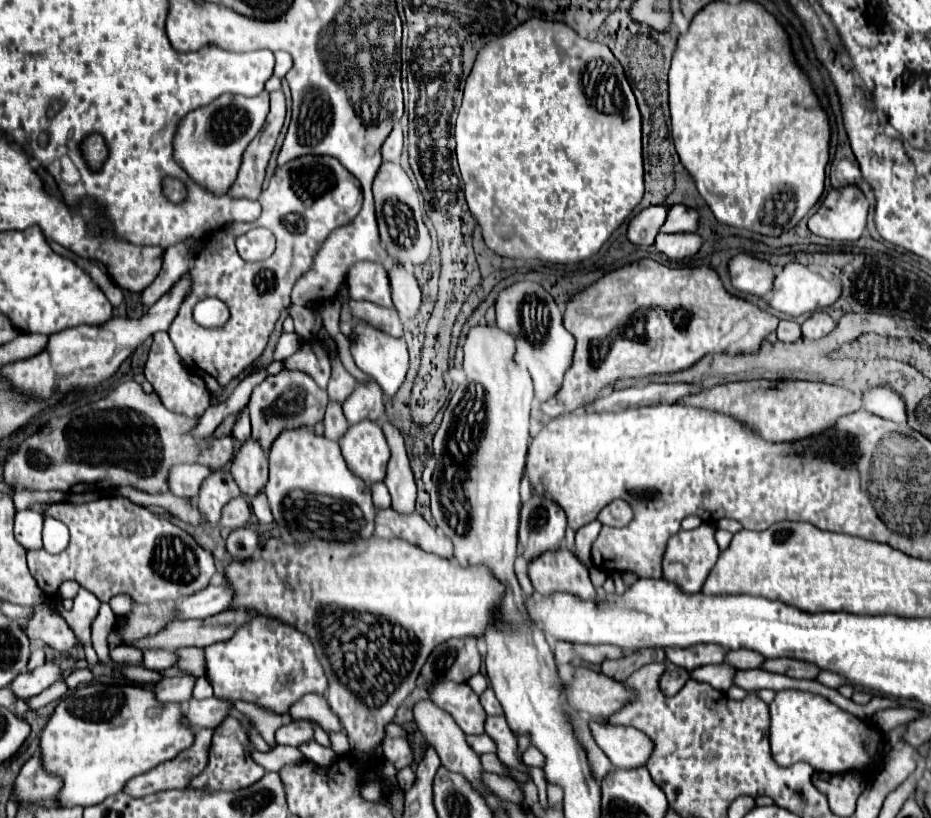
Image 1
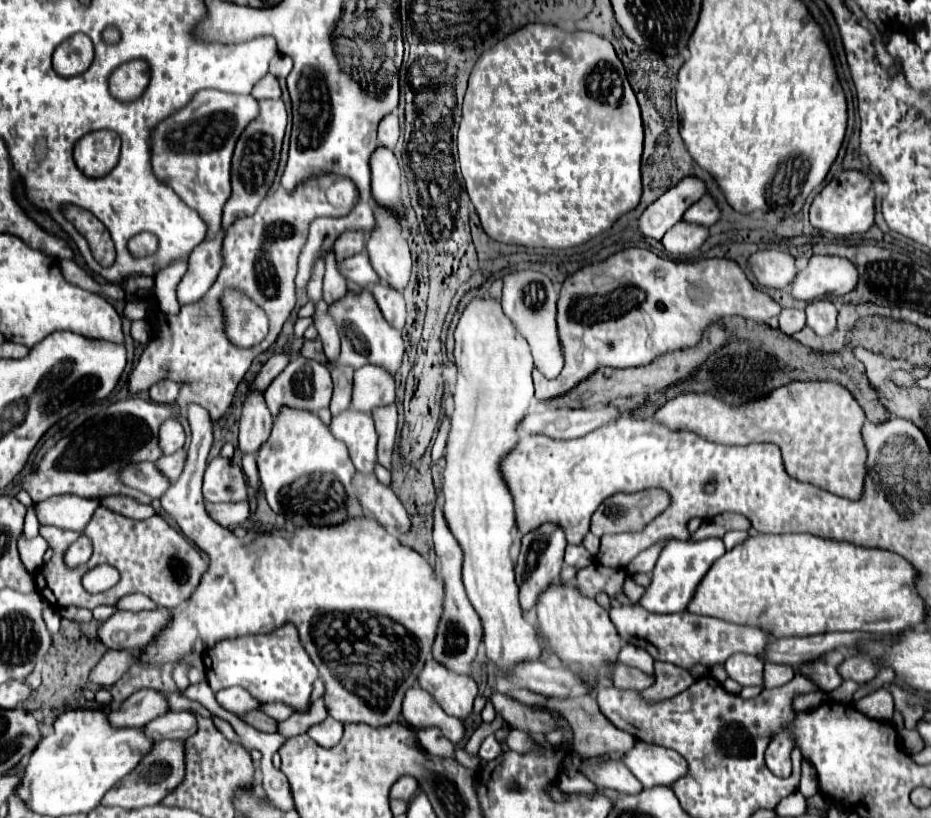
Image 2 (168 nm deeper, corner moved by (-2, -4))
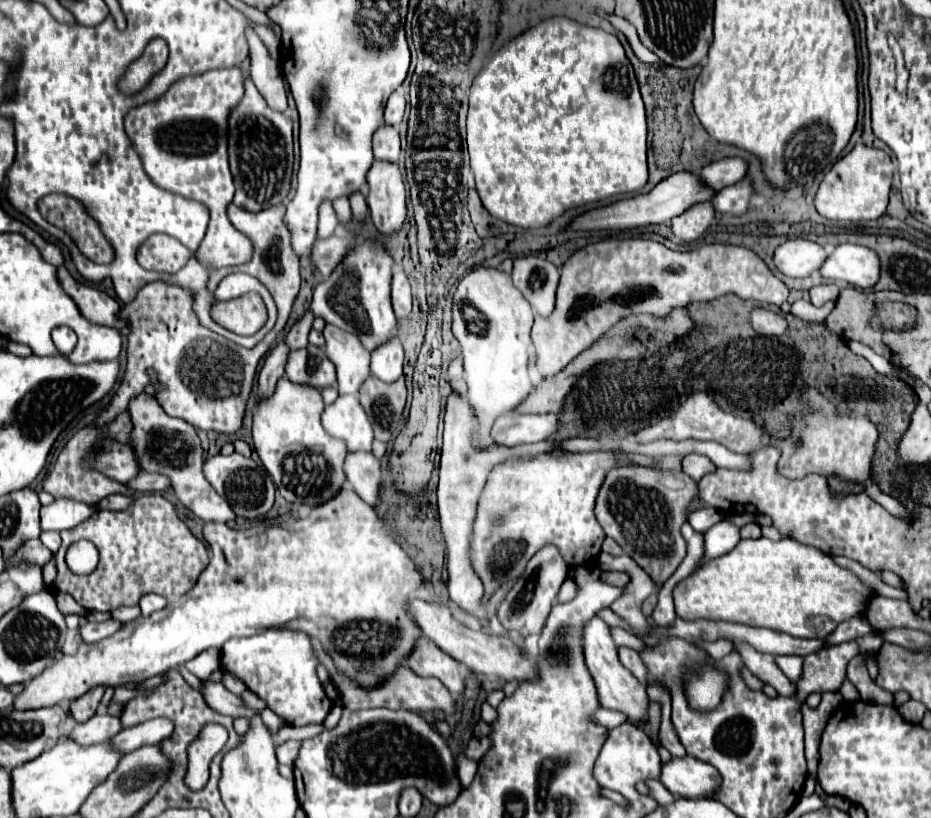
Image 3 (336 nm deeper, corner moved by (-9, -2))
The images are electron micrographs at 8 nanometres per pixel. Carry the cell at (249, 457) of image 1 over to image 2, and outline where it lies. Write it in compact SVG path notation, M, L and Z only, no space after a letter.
M250 390L242 404L240 416L240 450L258 452L260 444L270 436L274 418L264 402L264 394L258 390Z

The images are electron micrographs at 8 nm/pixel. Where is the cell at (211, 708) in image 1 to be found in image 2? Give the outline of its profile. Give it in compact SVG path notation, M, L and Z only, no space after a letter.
M164 712L164 716L156 716L142 728L144 736L150 740L184 740L196 732L196 718L190 712Z

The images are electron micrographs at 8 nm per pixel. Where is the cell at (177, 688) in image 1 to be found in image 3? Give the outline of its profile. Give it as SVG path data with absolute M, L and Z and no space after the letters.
M95 714L87 722L75 724L71 738L79 744L97 744L97 742L107 742L115 734L123 730L121 718L111 716L111 714Z

